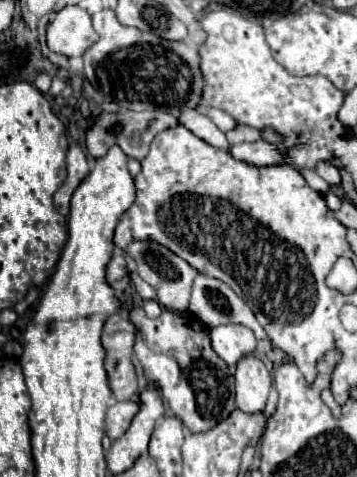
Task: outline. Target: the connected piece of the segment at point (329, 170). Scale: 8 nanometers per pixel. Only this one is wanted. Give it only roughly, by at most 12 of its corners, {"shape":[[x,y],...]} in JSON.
{"shape":[[333,164],[315,168],[331,186],[341,184],[341,174]]}

